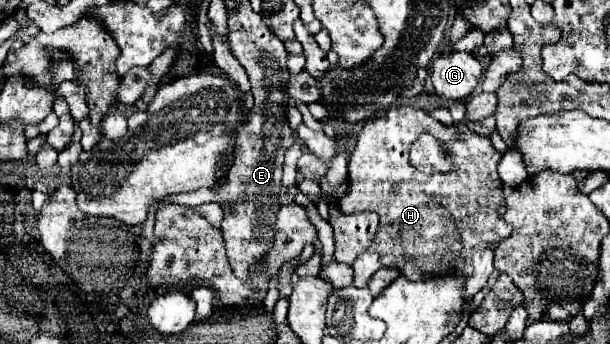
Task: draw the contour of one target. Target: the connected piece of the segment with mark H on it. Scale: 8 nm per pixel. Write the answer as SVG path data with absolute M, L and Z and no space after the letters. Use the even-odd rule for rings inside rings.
M392 107L382 117L370 119L356 141L356 147L350 155L348 163L348 185L350 191L338 199L340 211L356 213L356 211L374 211L380 217L380 227L376 239L370 245L370 251L380 255L382 265L398 267L400 273L408 279L426 279L448 271L466 273L466 297L474 297L488 281L494 271L494 249L506 237L510 237L512 227L498 213L498 205L504 203L502 181L498 177L498 161L502 153L498 153L488 137L480 137L472 133L464 123L458 125L442 125L432 119L426 111L416 107ZM422 135L436 135L446 145L448 155L454 157L456 169L440 175L424 175L416 171L408 161L410 145Z

